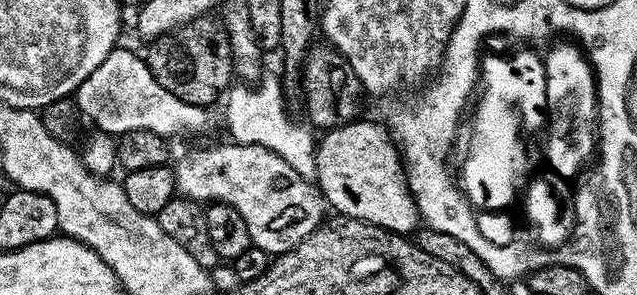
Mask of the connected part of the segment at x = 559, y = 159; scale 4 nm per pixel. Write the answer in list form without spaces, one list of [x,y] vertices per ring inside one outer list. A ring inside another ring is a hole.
[[[573,42],[556,43],[543,54],[544,72],[546,74],[547,99],[556,108],[564,104],[564,109],[568,113],[576,111],[575,129],[572,133],[574,143],[562,139],[556,133],[549,139],[546,145],[546,159],[550,170],[555,176],[562,180],[570,181],[576,176],[586,160],[592,147],[596,145],[596,121],[595,113],[597,108],[597,78],[593,72],[593,66],[583,50]]]

